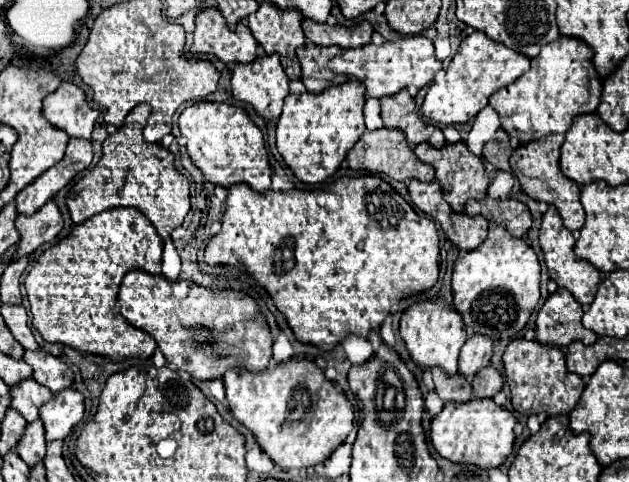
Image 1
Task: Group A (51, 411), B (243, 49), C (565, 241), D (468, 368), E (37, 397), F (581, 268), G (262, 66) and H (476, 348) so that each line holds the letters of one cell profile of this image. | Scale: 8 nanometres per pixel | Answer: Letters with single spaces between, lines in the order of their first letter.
A
B
C F
D H
E
G

